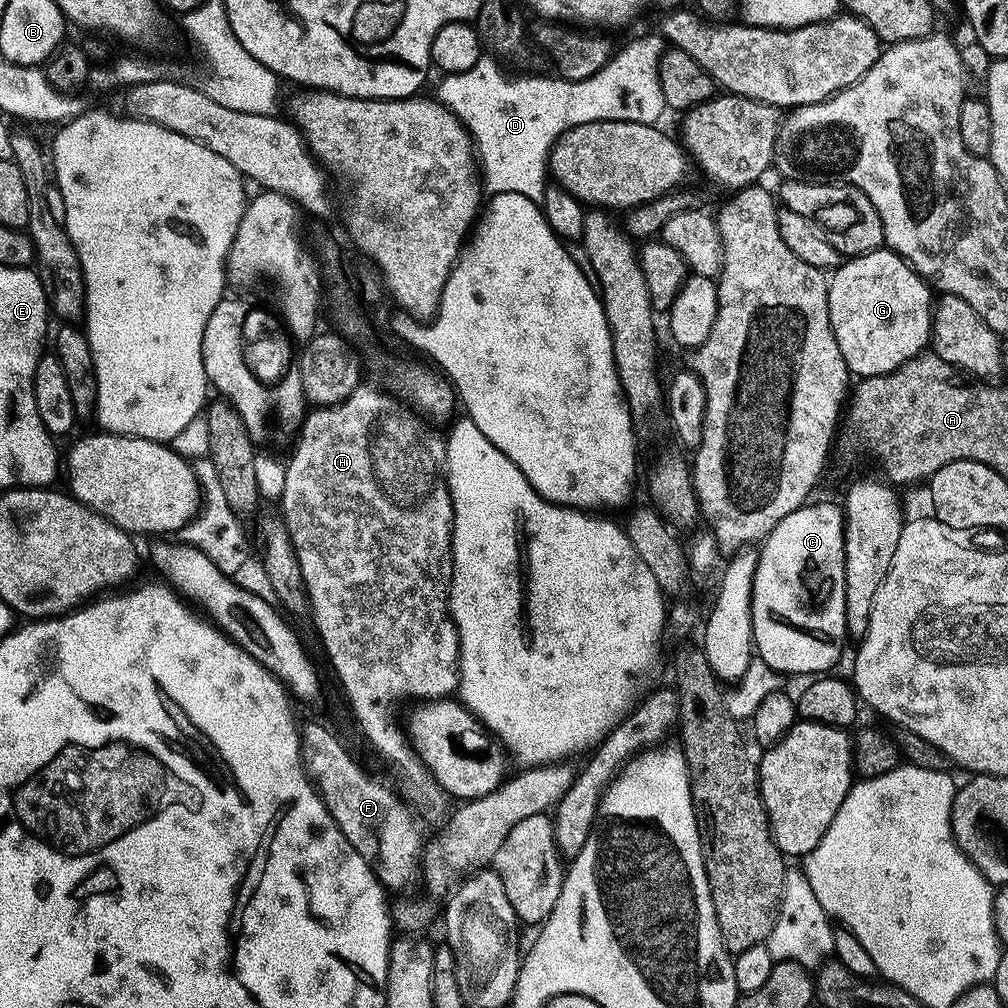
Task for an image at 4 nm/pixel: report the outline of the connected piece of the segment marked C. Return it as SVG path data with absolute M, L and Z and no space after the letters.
M809 503L807 506L798 509L794 514L790 514L780 524L777 524L768 539L763 541L759 549L758 570L754 578L754 592L752 594L752 634L754 637L754 648L759 659L764 660L766 666L774 672L779 672L781 677L788 676L808 676L816 678L821 674L828 674L840 660L840 655L844 652L844 640L849 639L848 627L846 626L846 550L844 549L844 537L846 535L846 521L844 513L839 507L832 504Z

